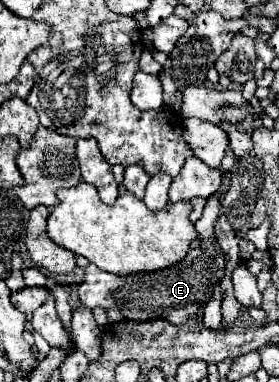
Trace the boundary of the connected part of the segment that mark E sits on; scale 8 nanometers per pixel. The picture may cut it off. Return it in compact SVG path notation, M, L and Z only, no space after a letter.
M224 173L220 191L208 199L208 205L202 217L196 221L200 247L190 249L184 261L156 273L140 273L130 277L112 275L90 263L84 273L84 283L78 287L80 303L88 309L94 309L94 307L120 309L128 321L138 321L138 323L148 319L166 319L172 325L182 325L186 323L186 319L196 315L206 305L214 287L220 283L224 275L224 253L218 247L218 241L214 237L214 223L220 213L220 197L226 191L228 183L230 183L230 173Z

